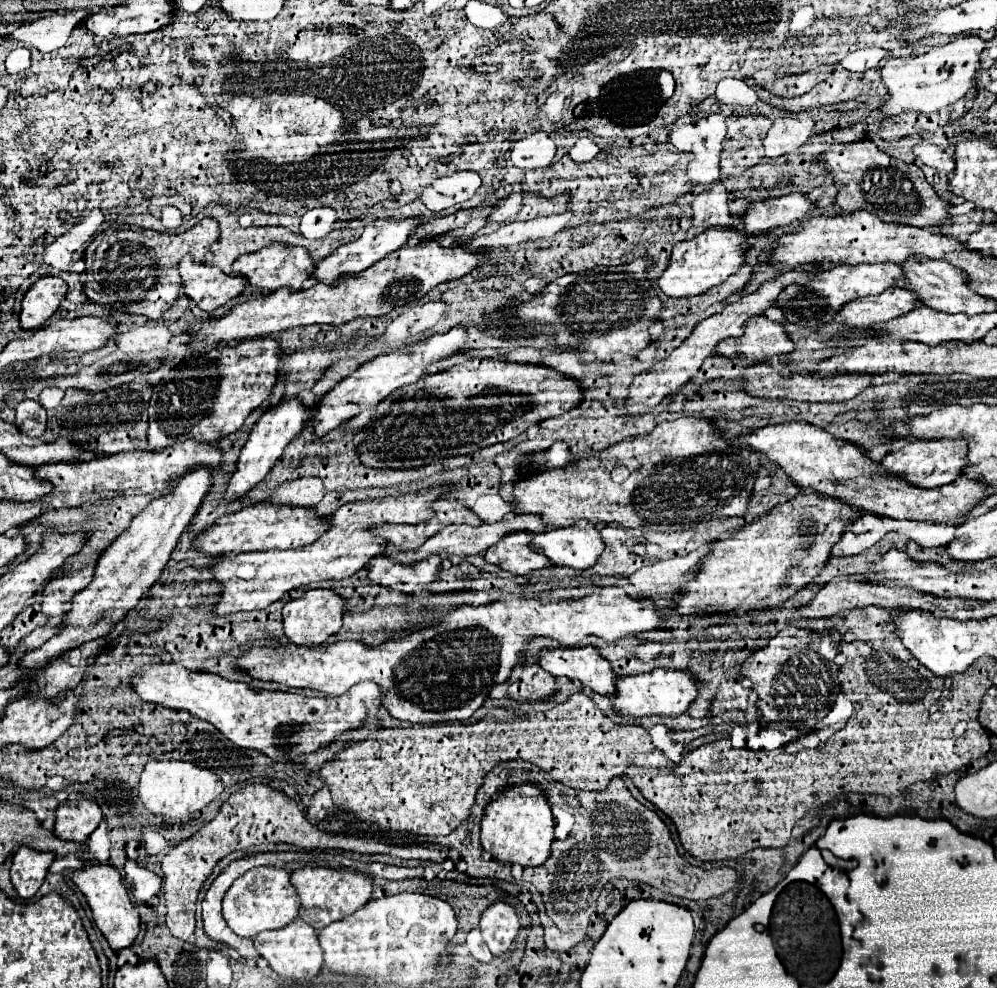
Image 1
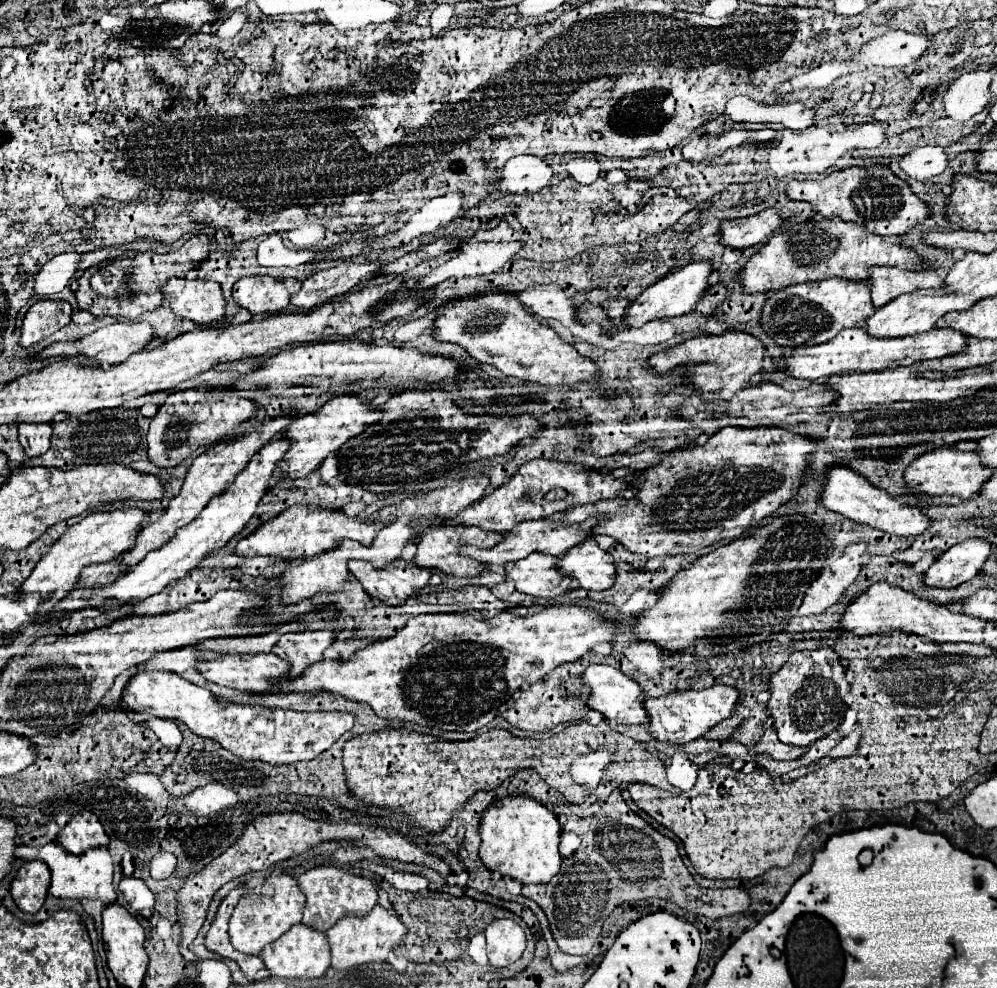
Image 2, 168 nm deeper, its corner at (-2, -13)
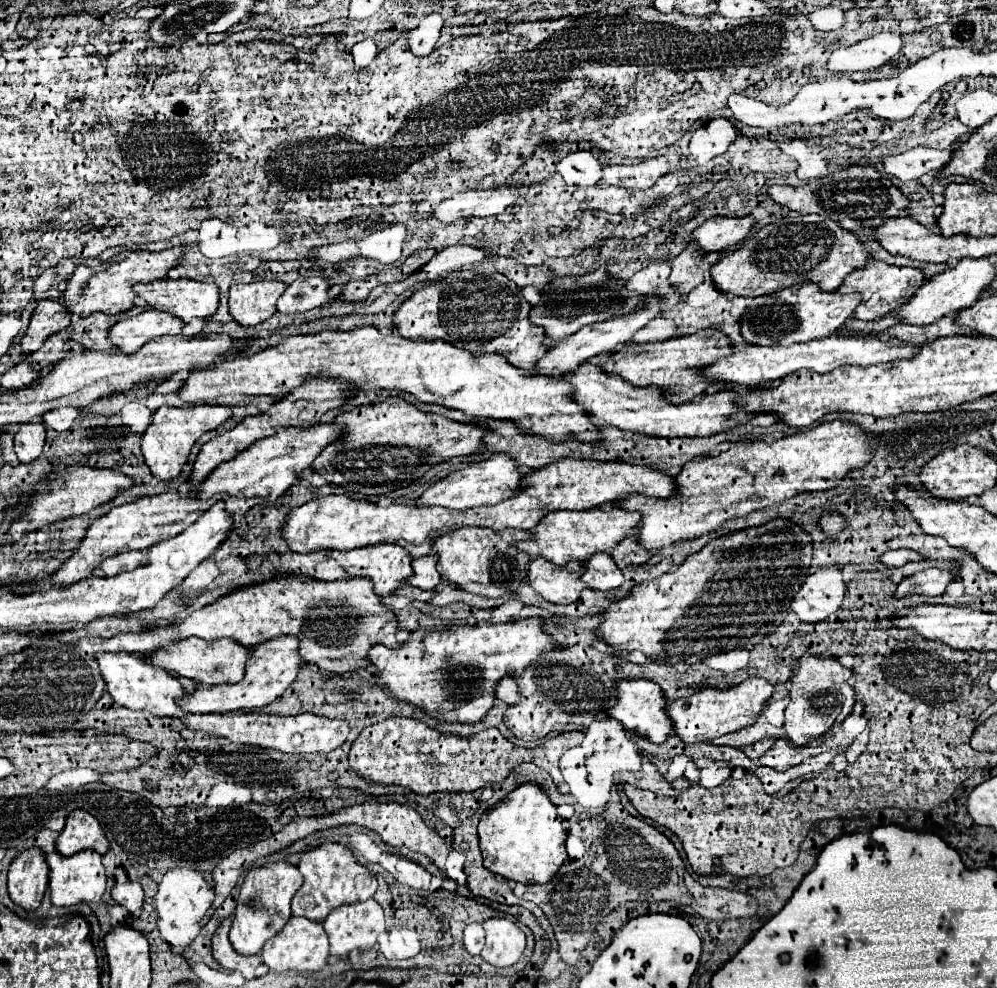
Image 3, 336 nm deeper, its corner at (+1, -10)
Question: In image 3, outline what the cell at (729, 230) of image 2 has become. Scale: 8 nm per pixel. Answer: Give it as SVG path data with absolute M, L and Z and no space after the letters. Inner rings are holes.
M715 216L695 228L693 240L699 244L703 252L723 252L727 248L733 248L735 244L741 244L751 228L755 224L753 216L745 218L723 218Z

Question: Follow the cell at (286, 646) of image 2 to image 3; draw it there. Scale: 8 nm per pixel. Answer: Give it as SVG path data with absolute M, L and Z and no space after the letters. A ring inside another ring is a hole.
M281 636L277 640L269 640L259 644L251 650L251 656L245 666L245 676L239 682L217 684L217 686L203 686L199 684L193 694L185 694L181 698L181 708L185 714L227 714L237 712L241 708L261 708L281 696L289 684L297 678L297 672L303 664L301 656L297 654L299 640L295 636Z

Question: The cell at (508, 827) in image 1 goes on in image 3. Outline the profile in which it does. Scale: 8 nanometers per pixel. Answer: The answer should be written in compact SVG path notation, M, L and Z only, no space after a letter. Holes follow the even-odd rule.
M533 782L509 792L479 820L479 844L485 868L515 882L549 882L561 864L569 860L565 840L567 832L563 834L563 818L557 814L557 806L549 800L547 792Z

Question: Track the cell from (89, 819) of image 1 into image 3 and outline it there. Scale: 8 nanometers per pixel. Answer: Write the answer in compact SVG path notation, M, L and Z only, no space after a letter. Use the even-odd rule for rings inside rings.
M73 810L57 838L57 852L61 856L73 856L81 850L95 850L103 856L109 850L109 842L95 816L87 810Z

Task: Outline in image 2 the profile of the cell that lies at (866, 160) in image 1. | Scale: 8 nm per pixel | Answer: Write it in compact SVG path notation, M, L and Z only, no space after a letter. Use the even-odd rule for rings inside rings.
M872 165L866 169L848 167L830 173L820 181L790 181L786 195L790 199L812 203L814 209L824 217L840 217L842 221L862 223L868 231L882 237L902 237L932 213L932 209L920 201L916 193L912 193L910 185L884 165Z

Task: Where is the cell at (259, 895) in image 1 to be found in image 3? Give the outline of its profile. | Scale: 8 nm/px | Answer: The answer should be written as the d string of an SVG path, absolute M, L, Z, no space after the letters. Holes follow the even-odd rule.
M267 862L261 866L255 866L247 872L245 882L241 886L241 894L237 898L237 910L233 916L233 926L229 932L229 940L235 948L235 952L243 956L261 954L263 944L273 938L291 918L291 898L301 888L303 876L297 870L297 866L289 862Z

